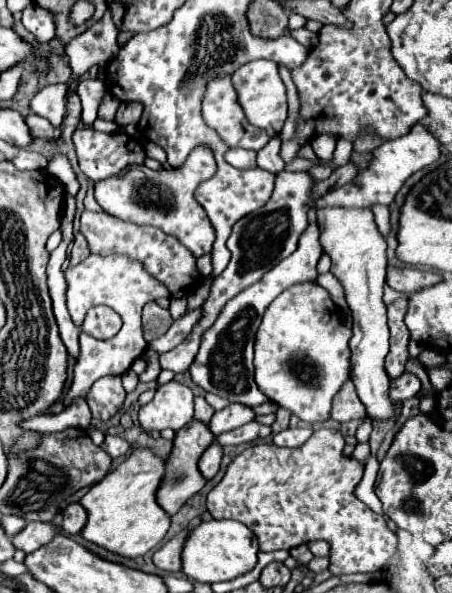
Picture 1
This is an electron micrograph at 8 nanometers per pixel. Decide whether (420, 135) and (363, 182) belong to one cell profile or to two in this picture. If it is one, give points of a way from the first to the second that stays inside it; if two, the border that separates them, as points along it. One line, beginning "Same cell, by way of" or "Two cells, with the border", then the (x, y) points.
Same cell, by way of (400, 152), (375, 183)

